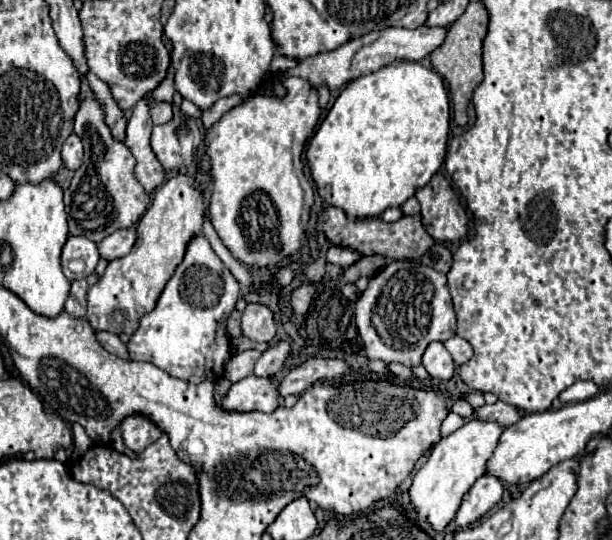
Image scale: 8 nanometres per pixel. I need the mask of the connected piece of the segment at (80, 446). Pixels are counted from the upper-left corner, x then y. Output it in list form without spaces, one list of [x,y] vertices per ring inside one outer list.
[[[72,424],[72,432],[74,432],[72,458],[78,458],[78,456],[82,456],[88,450],[88,446],[92,444],[92,440],[86,436],[86,432],[84,432],[84,428],[80,424]]]

